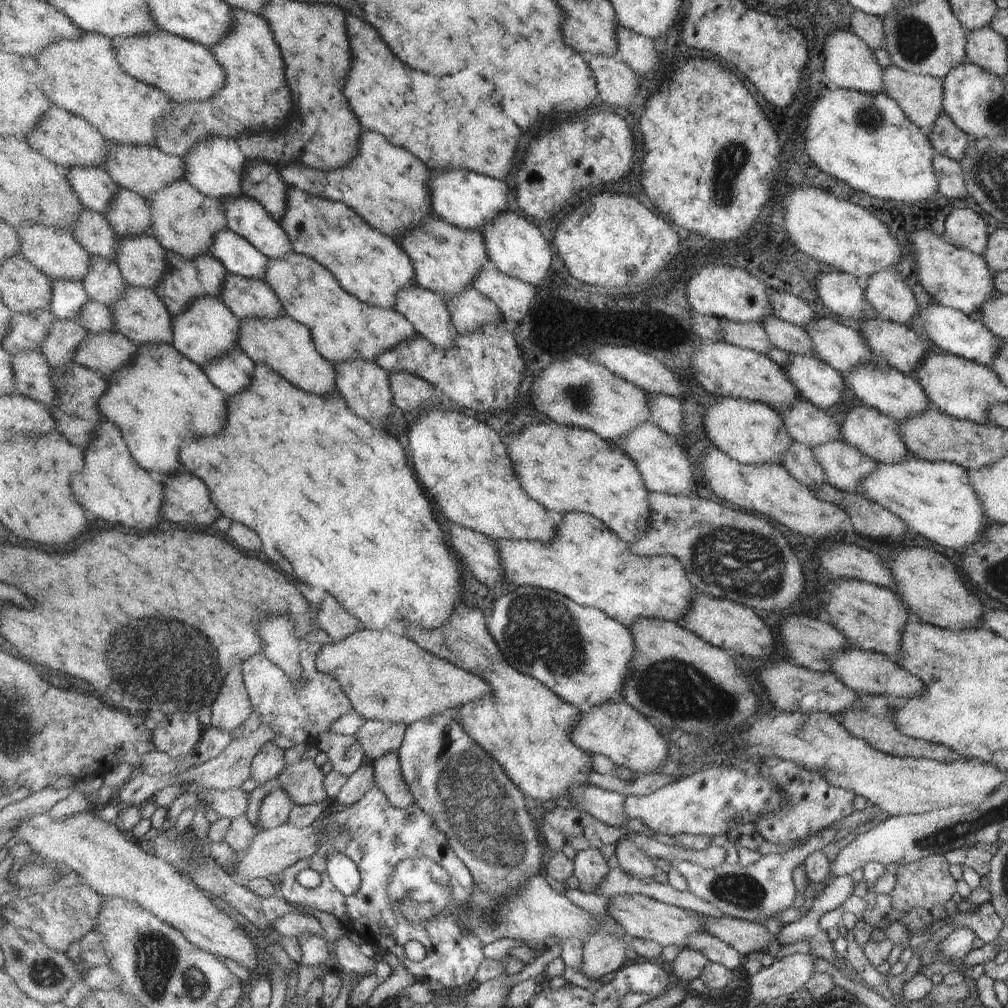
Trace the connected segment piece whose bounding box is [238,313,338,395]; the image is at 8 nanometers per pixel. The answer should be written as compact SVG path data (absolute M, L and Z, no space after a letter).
M287 313L273 317L240 319L239 346L256 362L268 364L300 389L319 395L332 395L337 391L336 368L317 349L312 332L304 324L293 320Z

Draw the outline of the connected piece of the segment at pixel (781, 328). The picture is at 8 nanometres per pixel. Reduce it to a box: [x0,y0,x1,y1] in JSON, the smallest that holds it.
[760,315,811,355]

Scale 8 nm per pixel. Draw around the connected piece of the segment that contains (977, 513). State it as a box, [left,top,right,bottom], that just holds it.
[854,454,989,553]

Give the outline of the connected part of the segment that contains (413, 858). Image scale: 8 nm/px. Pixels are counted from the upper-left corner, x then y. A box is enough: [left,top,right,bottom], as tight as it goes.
[278,783,486,989]

